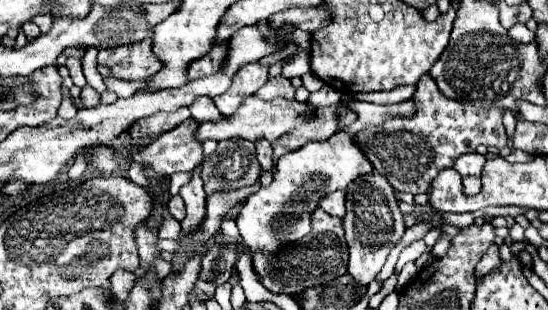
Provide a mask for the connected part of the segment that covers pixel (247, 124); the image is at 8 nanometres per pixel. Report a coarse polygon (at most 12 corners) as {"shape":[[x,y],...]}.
{"shape":[[249,97],[233,115],[205,121],[197,141],[265,137],[307,123],[305,103]]}

